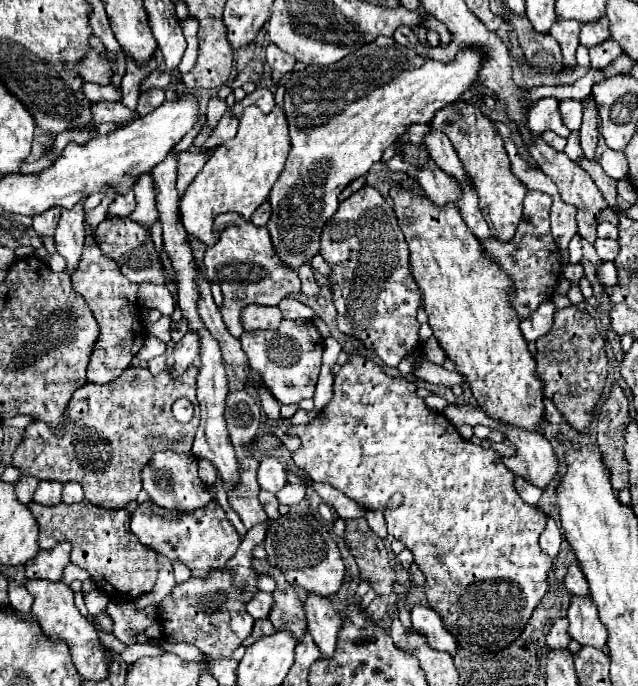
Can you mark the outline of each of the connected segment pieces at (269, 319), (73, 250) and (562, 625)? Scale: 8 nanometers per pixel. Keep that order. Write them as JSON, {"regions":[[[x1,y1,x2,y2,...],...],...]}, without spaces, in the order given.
{"regions":[[[248,306,242,314,244,330,276,330,282,322,278,306]],[[84,200,76,204,76,208,62,210,58,228,54,232,56,252,62,254,68,262,68,272,72,272,80,260,82,246,84,246]],[[558,618,548,636,546,636,546,646,548,648,566,648,570,642,570,636,568,636,568,620,566,618]]]}

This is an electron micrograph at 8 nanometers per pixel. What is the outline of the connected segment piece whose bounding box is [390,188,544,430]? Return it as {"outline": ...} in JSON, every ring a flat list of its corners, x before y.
{"outline":[[392,188,390,198,410,250,410,272,422,292,428,324,434,336,440,340,446,356,456,364,456,370,466,376,474,398,488,416,528,430,538,430,544,416,542,382,536,378,536,362,530,356,526,340,520,332,520,316,516,316,510,302,510,276,498,264,492,264,484,252,480,252,480,242,476,236,472,236,472,232,468,232,456,204,436,208,436,204,430,204,426,196,412,196,412,192,404,192,404,188]]}

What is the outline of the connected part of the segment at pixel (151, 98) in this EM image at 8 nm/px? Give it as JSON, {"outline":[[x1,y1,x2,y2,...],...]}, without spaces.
{"outline":[[152,88,152,90,140,94,136,112,138,112,140,116,146,116,146,114,150,114,154,108,158,108,162,102,164,102,164,90,160,90,160,88]]}

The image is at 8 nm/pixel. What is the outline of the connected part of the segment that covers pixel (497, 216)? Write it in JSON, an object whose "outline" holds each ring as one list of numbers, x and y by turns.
{"outline":[[458,102,436,112,430,126,434,130,444,132,450,138,464,170,468,172,472,184,478,190,480,210,492,234,500,240,510,240,522,216,522,200,526,196,526,188,510,170,508,154,504,150,504,140,500,138,496,124,474,102]]}

